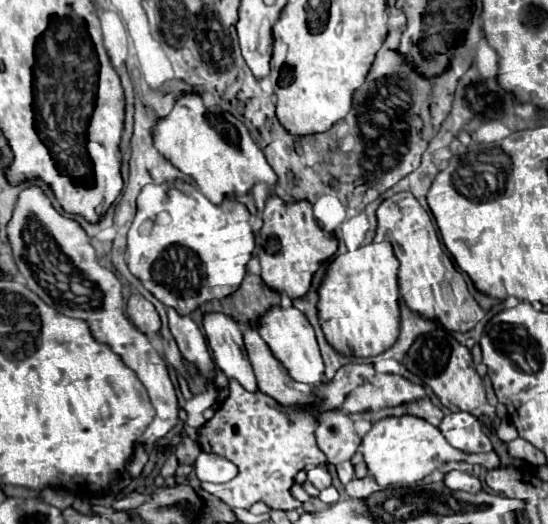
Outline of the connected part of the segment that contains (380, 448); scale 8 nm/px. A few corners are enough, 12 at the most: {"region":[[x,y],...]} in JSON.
{"region":[[382,418],[362,438],[380,486],[410,486],[446,462],[488,470],[496,452],[466,454],[430,422]]}

